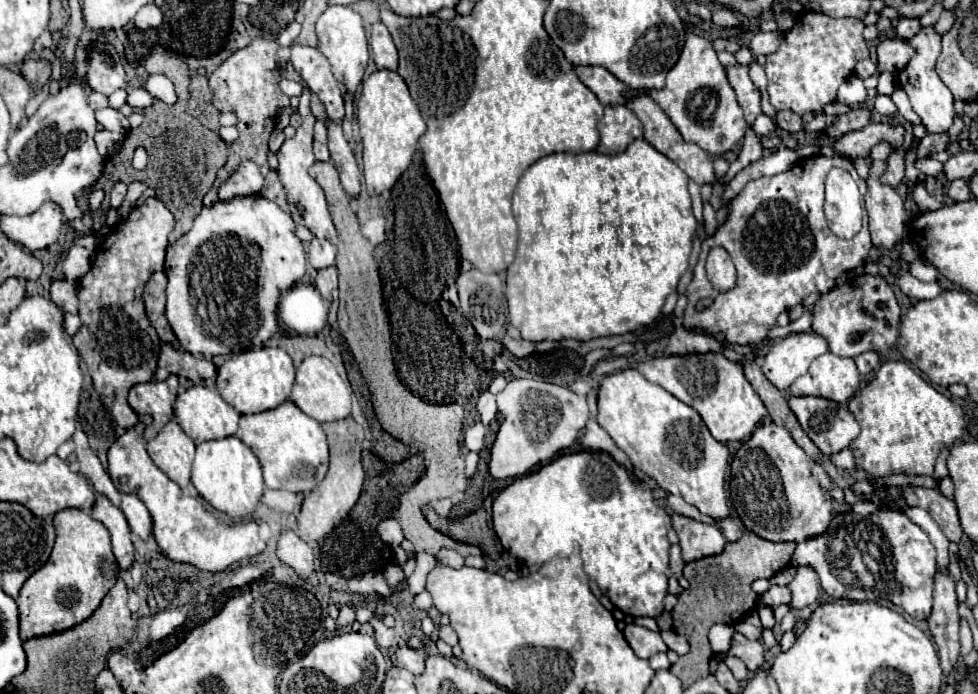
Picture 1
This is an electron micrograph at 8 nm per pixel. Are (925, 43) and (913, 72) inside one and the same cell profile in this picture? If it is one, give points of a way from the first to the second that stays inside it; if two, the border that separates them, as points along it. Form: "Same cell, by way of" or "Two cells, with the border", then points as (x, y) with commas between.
Same cell, by way of (919, 66)

